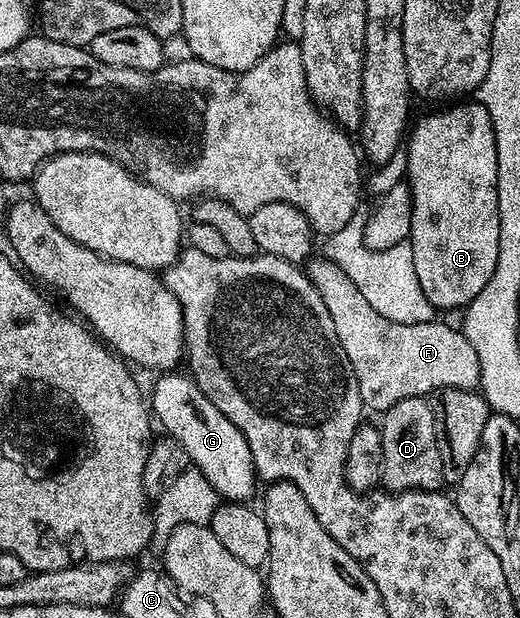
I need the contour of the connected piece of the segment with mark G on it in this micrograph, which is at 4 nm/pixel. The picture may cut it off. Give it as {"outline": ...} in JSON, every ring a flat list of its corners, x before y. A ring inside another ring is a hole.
{"outline":[[162,372,157,375,154,395,148,398,157,425,159,422,169,437,184,444,184,452,188,452,193,469,208,476,208,484,216,488,219,499,249,503,254,494,256,475,248,440,244,440,240,428,236,428,236,424,232,424,232,420,228,420,228,416,224,416,224,412,220,412,220,408,216,408,204,392,200,392,193,378,178,373]]}

